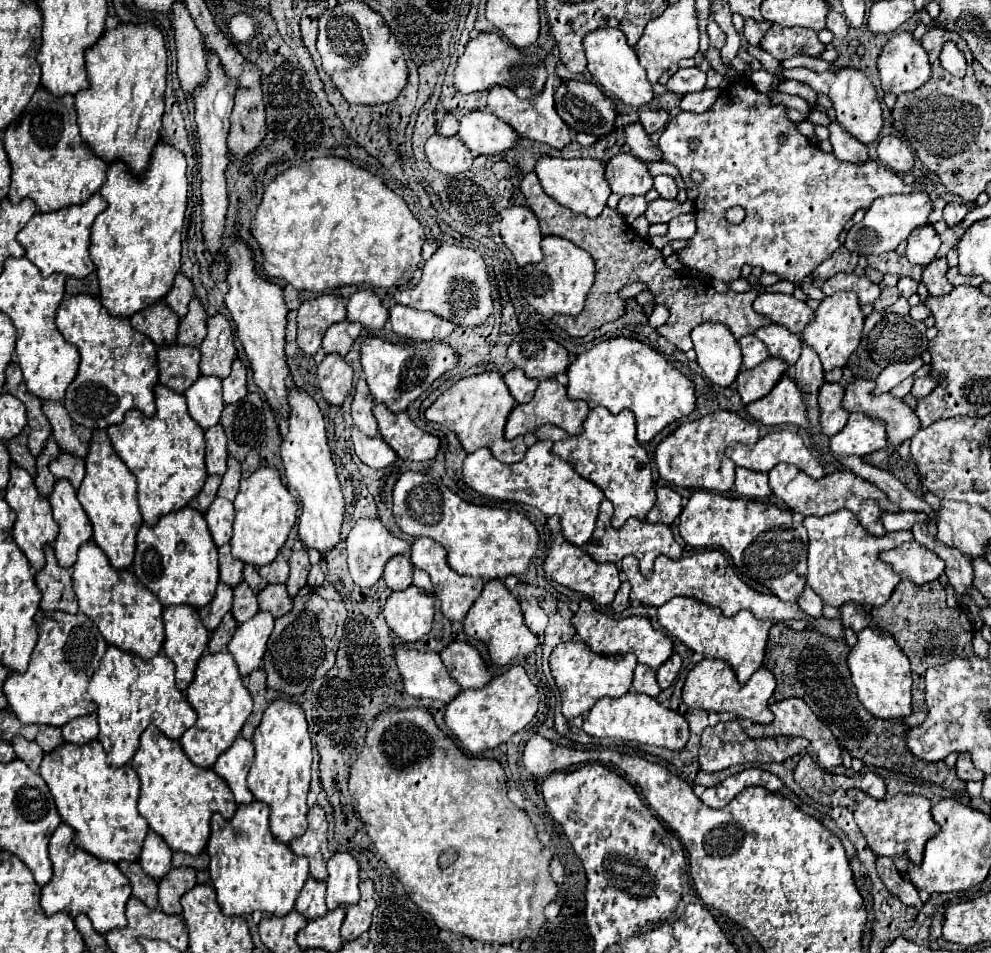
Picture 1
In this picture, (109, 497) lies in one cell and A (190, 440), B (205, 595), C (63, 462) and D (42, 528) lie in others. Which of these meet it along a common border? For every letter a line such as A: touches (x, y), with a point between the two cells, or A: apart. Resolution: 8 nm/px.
A: touches (129, 471)
B: touches (135, 545)
C: touches (84, 473)
D: apart

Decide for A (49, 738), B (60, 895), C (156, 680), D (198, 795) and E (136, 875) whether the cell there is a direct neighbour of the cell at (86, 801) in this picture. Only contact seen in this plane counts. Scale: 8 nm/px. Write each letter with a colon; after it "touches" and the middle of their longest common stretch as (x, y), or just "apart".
A: touches (55, 748)
B: touches (82, 847)
C: touches (108, 757)
D: touches (138, 796)
E: touches (127, 860)

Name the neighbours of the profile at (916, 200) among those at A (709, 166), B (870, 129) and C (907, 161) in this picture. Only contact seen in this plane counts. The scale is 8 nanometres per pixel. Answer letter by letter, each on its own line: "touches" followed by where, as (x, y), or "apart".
A: touches (892, 194)
B: apart
C: apart

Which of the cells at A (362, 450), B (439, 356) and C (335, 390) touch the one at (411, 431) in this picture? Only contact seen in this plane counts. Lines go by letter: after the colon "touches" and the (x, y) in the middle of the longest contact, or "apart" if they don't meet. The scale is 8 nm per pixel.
A: touches (389, 445)
B: touches (389, 408)
C: apart

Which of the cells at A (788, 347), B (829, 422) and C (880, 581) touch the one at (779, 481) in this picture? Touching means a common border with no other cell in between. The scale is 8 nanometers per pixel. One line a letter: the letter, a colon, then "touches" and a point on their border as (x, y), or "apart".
A: apart
B: apart
C: touches (853, 515)

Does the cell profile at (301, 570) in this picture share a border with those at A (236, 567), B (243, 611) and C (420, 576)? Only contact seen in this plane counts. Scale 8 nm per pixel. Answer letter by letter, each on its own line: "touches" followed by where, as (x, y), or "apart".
A: apart
B: apart
C: apart

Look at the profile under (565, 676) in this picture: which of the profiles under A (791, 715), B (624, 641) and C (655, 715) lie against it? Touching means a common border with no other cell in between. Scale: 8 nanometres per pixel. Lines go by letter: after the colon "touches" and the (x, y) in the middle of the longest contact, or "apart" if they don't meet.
A: apart
B: touches (603, 654)
C: touches (604, 697)

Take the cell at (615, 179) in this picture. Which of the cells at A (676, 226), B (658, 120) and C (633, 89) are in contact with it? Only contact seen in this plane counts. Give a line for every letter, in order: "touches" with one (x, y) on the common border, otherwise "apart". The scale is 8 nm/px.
A: apart
B: apart
C: apart

